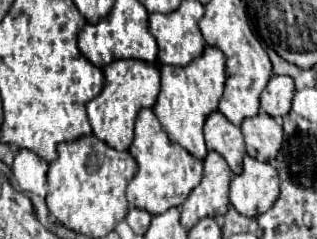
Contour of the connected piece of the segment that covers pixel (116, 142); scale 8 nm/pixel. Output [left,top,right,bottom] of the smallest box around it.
[87,59,161,151]

